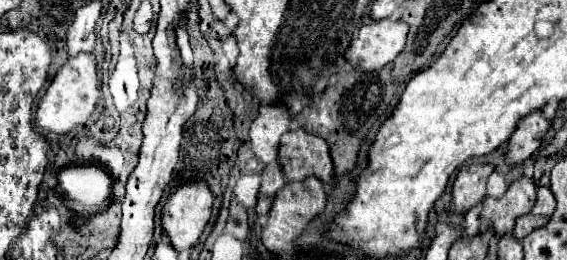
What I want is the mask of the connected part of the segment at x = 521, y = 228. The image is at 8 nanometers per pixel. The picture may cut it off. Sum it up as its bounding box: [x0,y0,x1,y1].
[512,213,548,241]

